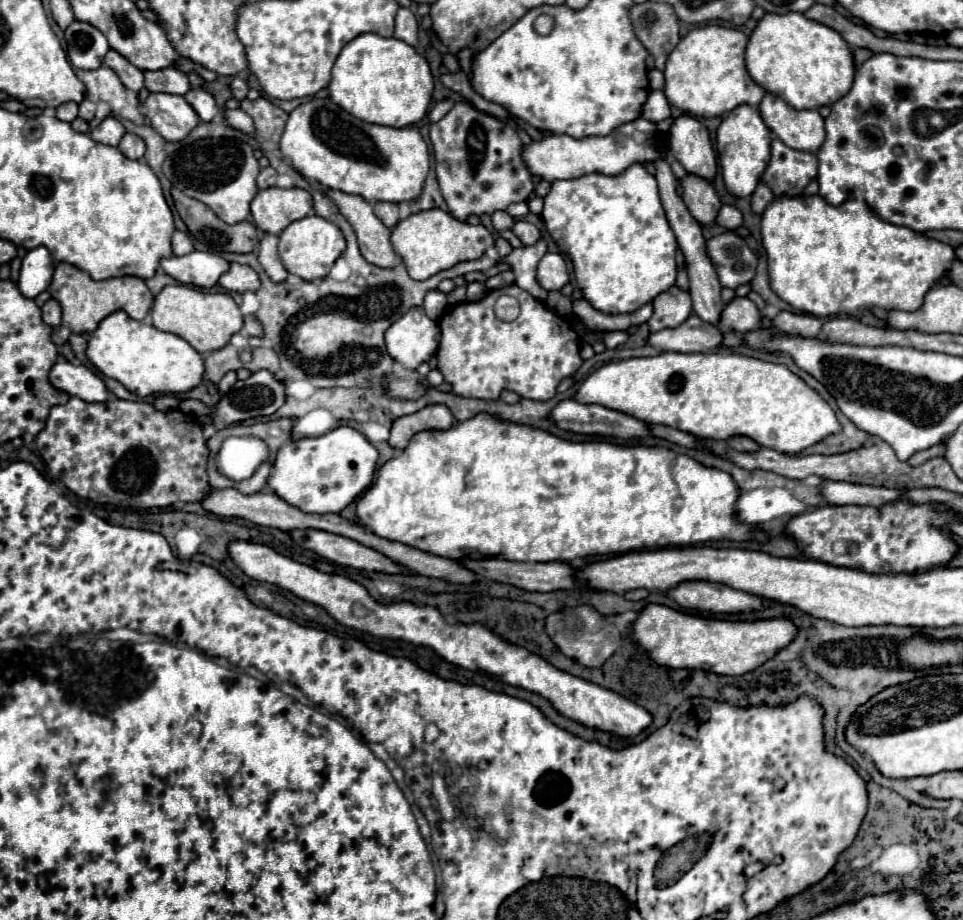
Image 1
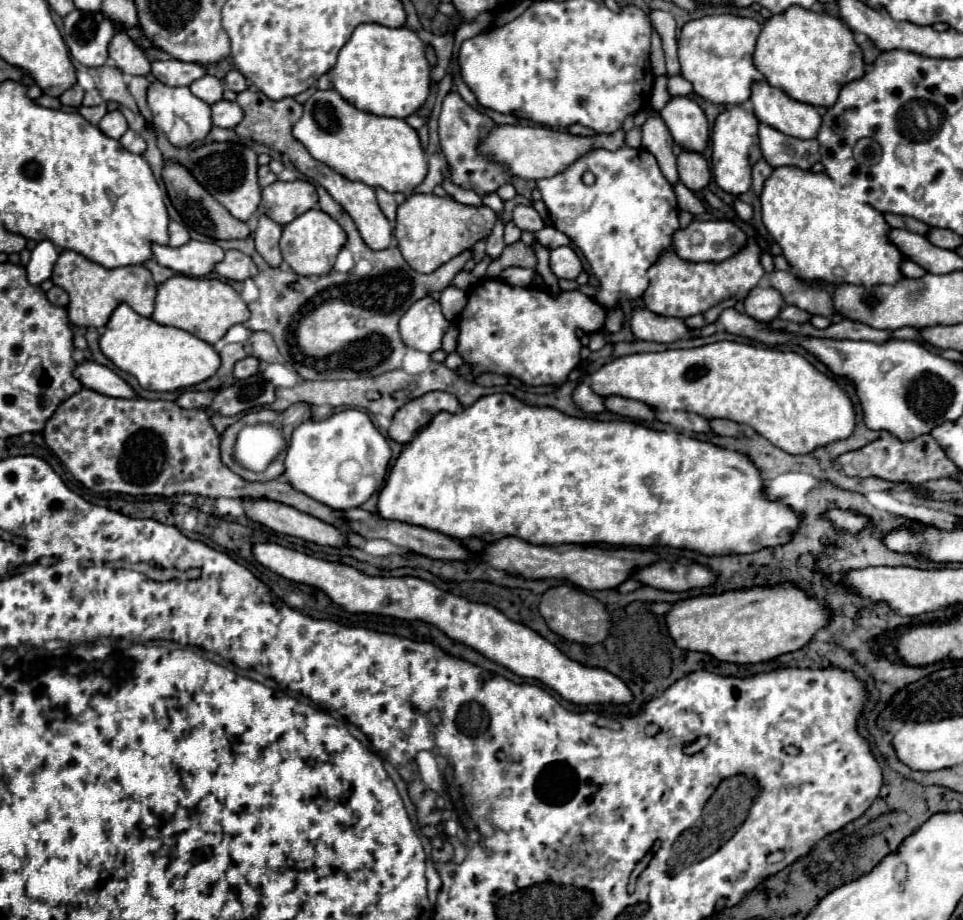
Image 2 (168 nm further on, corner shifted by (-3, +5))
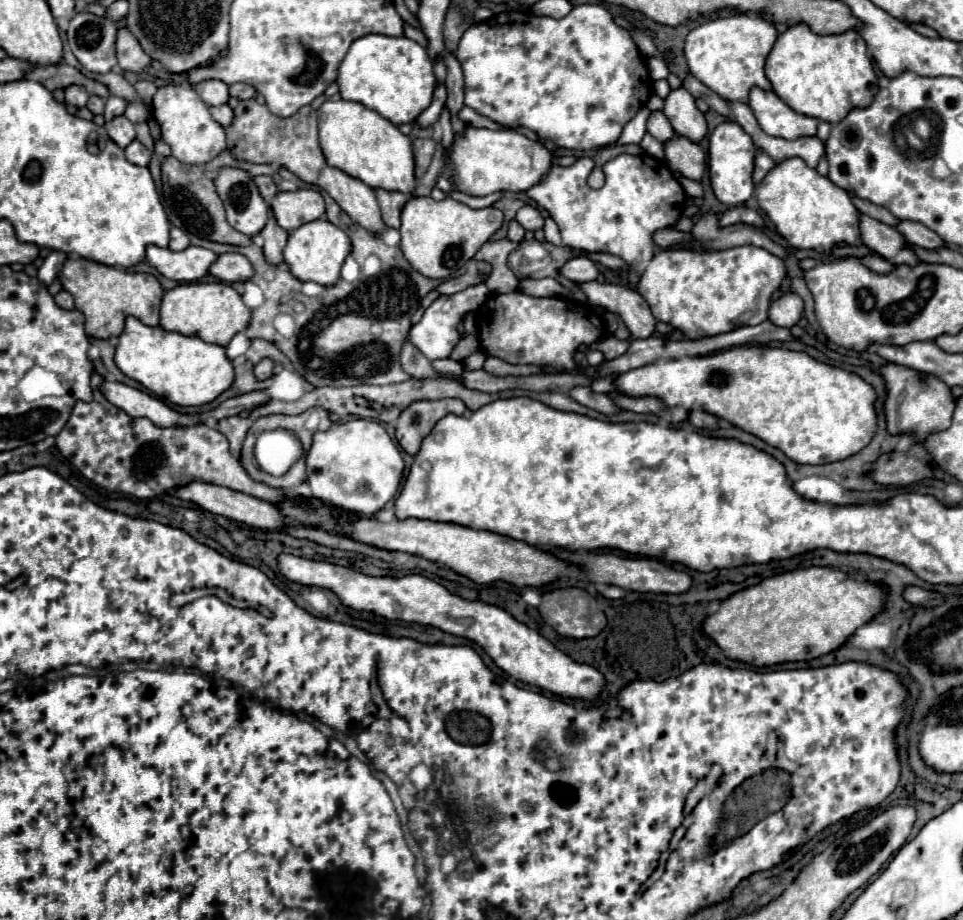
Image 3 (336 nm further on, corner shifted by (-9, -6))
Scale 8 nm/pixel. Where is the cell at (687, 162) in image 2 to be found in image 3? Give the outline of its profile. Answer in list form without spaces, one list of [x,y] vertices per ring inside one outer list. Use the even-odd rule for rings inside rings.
[[[675,136],[665,144],[665,160],[671,170],[681,172],[689,180],[701,180],[705,174],[705,152],[699,144]]]

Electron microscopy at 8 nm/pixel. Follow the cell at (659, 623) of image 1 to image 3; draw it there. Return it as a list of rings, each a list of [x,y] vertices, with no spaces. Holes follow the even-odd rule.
[[[803,568],[795,572],[785,572],[779,576],[771,576],[757,586],[745,588],[719,606],[715,614],[711,614],[701,632],[705,632],[729,660],[739,660],[749,666],[765,668],[783,662],[797,662],[797,660],[813,660],[827,652],[837,650],[847,638],[863,624],[867,624],[885,602],[883,586],[873,582],[857,582],[847,574],[835,568]]]

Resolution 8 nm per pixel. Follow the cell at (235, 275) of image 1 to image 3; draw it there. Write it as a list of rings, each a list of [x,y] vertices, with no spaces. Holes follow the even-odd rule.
[[[221,254],[209,272],[225,284],[247,282],[253,278],[253,266],[241,254]]]

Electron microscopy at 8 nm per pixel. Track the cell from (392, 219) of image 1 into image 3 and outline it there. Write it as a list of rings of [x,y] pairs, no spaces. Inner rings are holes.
[[[377,190],[377,202],[381,206],[381,214],[383,220],[389,228],[399,228],[399,216],[403,206],[407,204],[407,200],[411,198],[411,194],[401,194],[401,192],[387,192],[387,190]]]

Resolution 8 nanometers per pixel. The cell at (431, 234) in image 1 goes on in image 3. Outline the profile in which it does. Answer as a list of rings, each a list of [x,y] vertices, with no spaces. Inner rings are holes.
[[[411,198],[401,212],[401,250],[403,256],[421,272],[433,280],[447,280],[455,270],[459,270],[475,252],[501,228],[503,212],[489,206],[473,210],[453,198],[435,202],[433,198]]]

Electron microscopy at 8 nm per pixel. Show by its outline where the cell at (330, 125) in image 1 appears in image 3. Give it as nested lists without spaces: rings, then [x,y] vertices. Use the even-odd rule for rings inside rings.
[[[327,100],[319,108],[319,146],[325,162],[345,174],[365,182],[371,188],[383,188],[387,192],[413,194],[417,186],[413,142],[393,122],[379,112],[365,108],[357,102]]]

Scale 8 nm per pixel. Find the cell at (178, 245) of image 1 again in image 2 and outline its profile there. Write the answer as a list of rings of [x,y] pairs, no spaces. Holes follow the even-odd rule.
[[[175,221],[169,223],[169,245],[171,245],[171,247],[185,245],[189,239],[191,239],[191,237],[189,237],[189,233],[187,233],[187,229],[185,229],[183,225],[179,225],[179,223],[175,223]]]

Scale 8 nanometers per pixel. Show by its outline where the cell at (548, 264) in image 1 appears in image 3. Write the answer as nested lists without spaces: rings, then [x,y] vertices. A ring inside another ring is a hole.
[[[579,256],[579,258],[573,258],[573,260],[567,260],[563,266],[561,266],[561,276],[565,276],[567,280],[575,282],[575,284],[583,284],[583,282],[591,282],[597,278],[597,266],[595,262],[591,262],[589,258],[585,256]]]

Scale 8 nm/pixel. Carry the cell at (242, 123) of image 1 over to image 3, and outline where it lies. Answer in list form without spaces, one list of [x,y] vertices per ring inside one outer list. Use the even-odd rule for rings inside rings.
[[[223,104],[223,106],[215,106],[215,108],[209,108],[211,110],[211,116],[223,126],[223,128],[227,128],[231,122],[233,122],[233,110],[227,106],[227,104]]]

